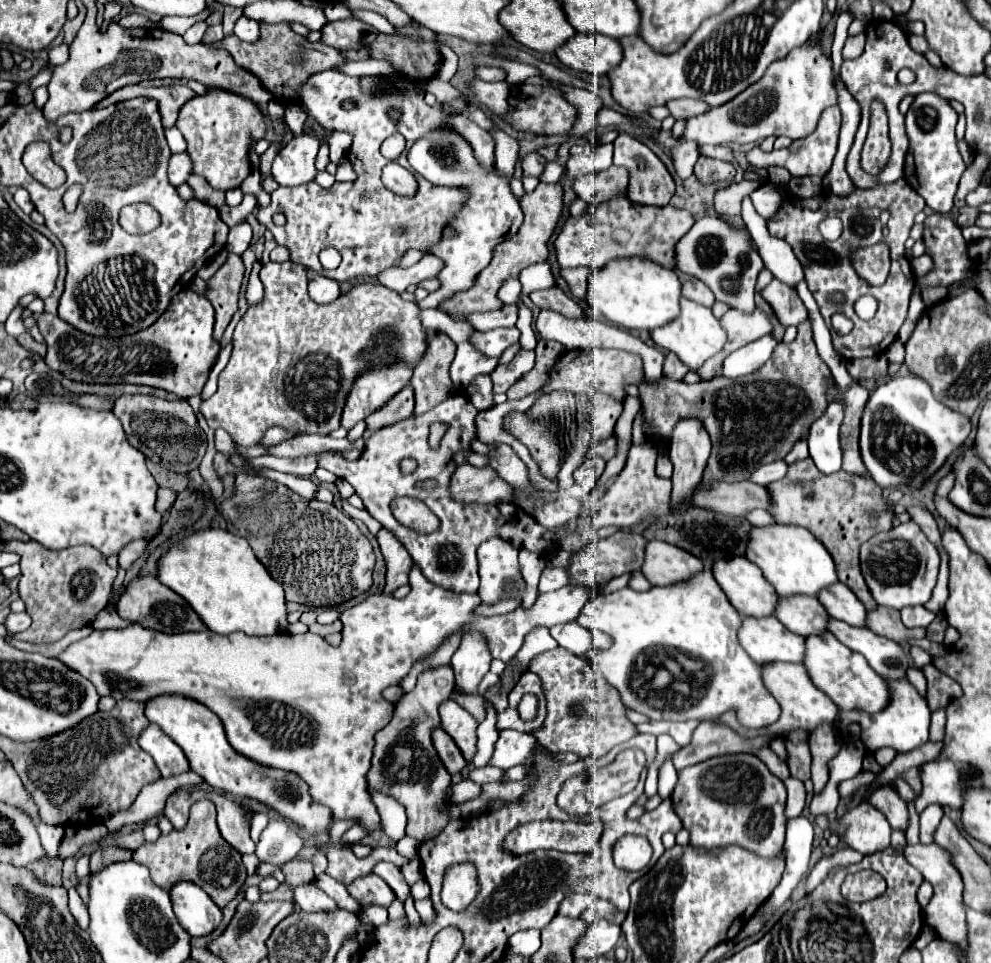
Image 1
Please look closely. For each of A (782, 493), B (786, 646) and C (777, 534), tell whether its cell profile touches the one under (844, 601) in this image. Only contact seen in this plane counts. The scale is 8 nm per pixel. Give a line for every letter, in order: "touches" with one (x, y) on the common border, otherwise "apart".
A: touches (854, 594)
B: apart
C: touches (827, 587)

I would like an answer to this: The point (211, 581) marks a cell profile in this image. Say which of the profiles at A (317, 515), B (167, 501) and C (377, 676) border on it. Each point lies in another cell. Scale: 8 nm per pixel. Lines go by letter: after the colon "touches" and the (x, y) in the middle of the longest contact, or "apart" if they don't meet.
A: touches (259, 560)
B: apart
C: touches (242, 631)

